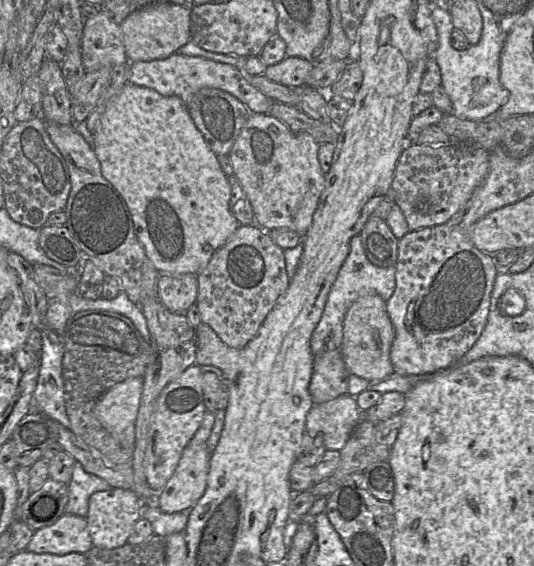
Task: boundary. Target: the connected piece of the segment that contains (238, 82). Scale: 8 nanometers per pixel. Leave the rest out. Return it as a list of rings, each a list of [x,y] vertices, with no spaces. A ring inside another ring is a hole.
[[[174,53],[163,60],[131,63],[128,83],[153,89],[162,96],[177,96],[186,105],[202,88],[219,89],[233,95],[251,113],[269,114],[271,105],[274,102],[255,88],[249,82],[248,76],[240,68],[207,58],[186,56],[180,53]]]

